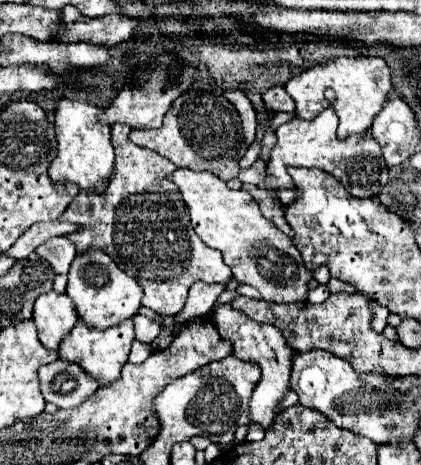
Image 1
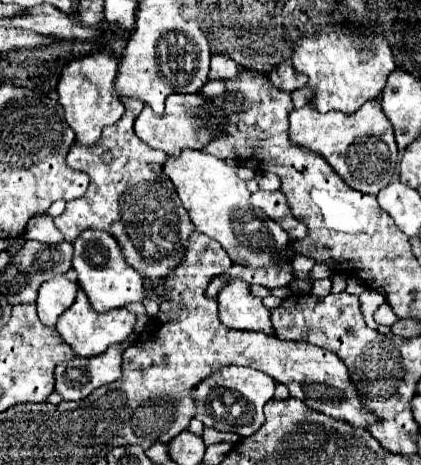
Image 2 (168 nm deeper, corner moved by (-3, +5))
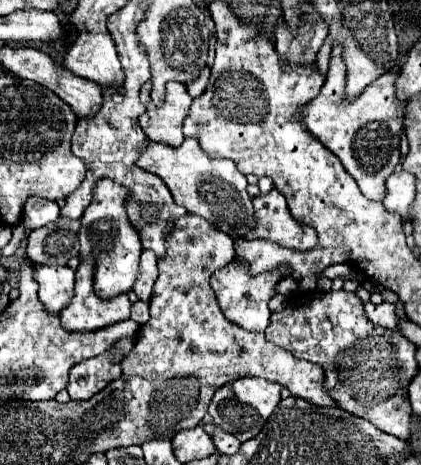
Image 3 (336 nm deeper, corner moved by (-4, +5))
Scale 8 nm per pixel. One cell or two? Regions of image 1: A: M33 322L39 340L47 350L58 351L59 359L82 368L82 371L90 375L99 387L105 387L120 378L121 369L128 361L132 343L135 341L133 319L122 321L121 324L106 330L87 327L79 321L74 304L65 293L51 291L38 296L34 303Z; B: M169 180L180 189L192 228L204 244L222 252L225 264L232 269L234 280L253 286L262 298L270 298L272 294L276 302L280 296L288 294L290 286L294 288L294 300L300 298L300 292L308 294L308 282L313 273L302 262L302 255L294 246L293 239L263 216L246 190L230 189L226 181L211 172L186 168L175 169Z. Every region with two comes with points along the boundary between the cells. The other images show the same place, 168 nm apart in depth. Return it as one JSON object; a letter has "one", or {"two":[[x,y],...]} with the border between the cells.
{"A":{"two":[[78,320],[60,342],[58,350]]},"B":"one"}

